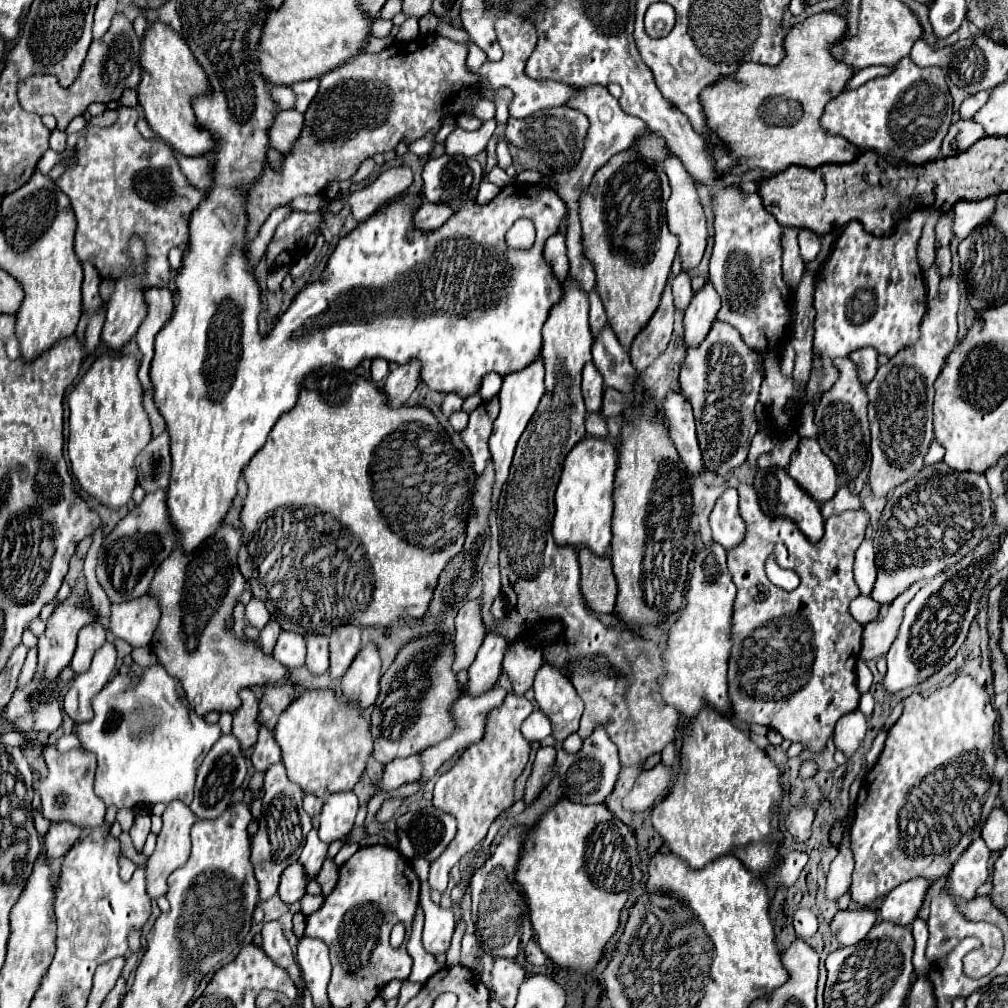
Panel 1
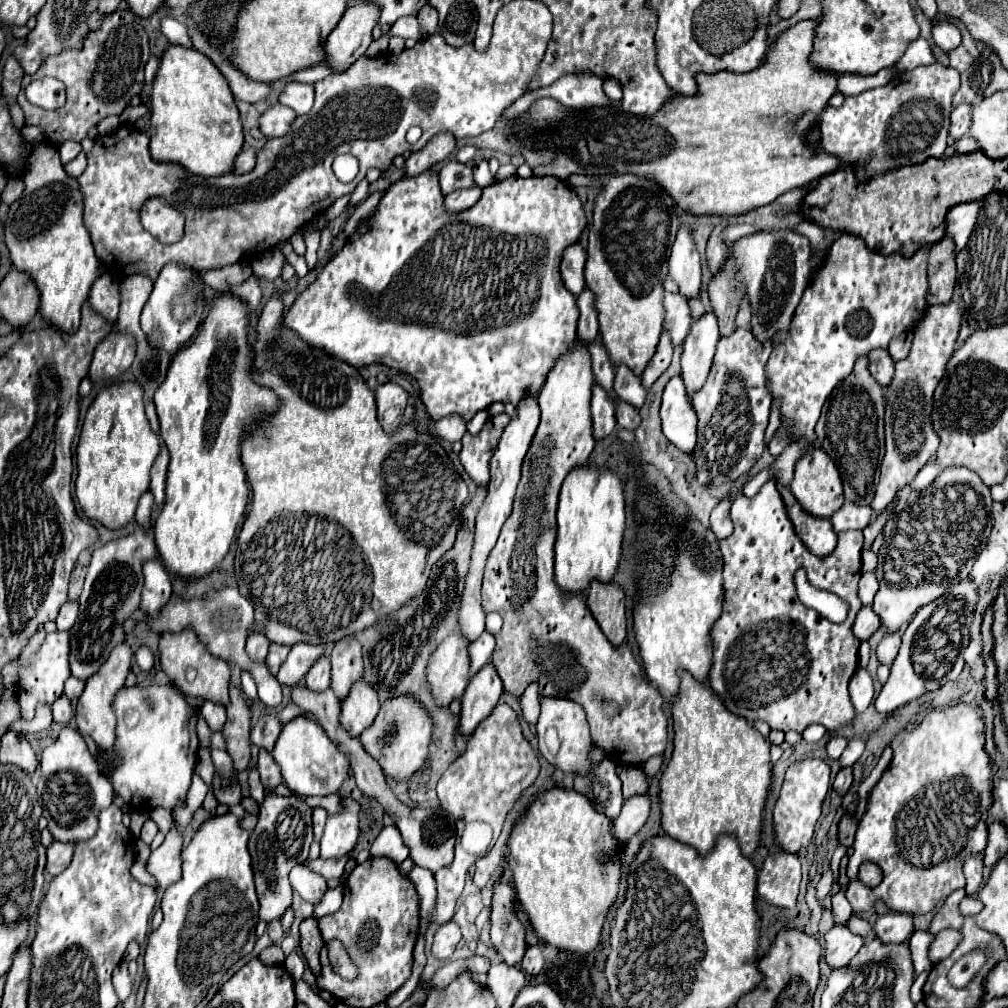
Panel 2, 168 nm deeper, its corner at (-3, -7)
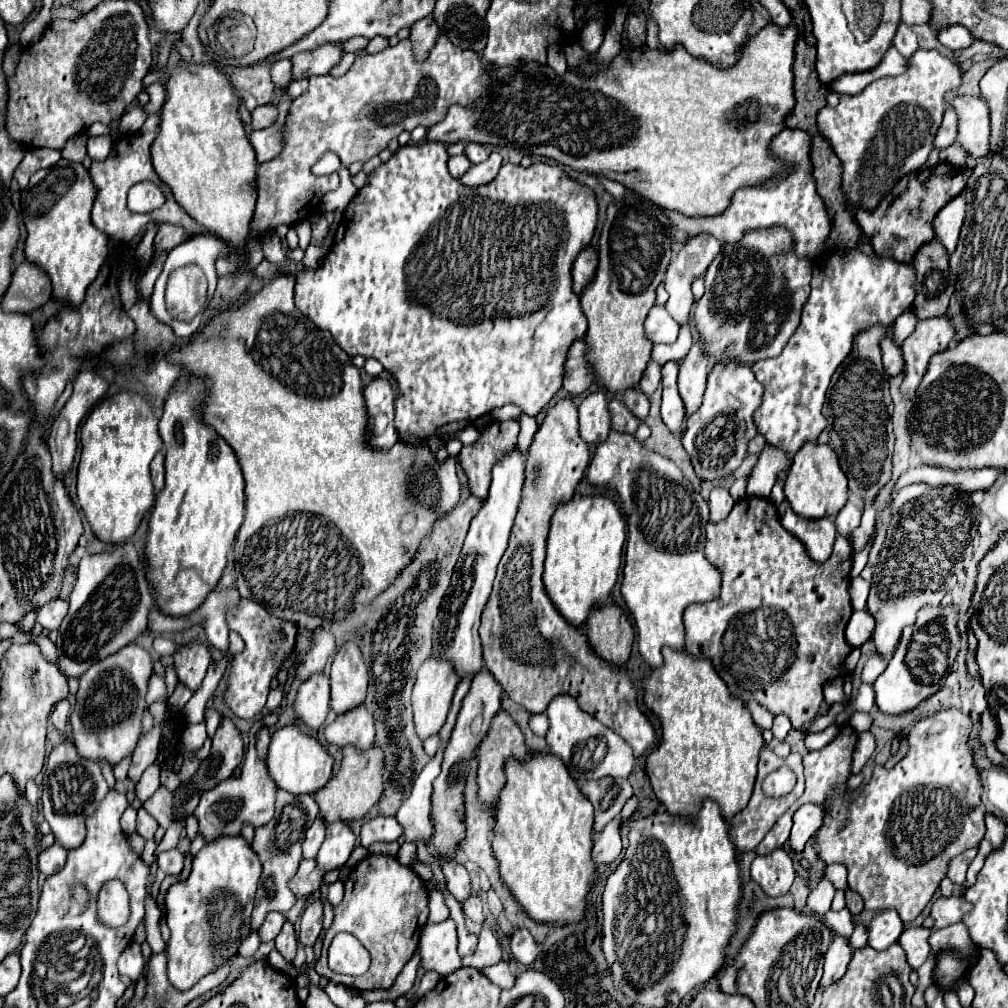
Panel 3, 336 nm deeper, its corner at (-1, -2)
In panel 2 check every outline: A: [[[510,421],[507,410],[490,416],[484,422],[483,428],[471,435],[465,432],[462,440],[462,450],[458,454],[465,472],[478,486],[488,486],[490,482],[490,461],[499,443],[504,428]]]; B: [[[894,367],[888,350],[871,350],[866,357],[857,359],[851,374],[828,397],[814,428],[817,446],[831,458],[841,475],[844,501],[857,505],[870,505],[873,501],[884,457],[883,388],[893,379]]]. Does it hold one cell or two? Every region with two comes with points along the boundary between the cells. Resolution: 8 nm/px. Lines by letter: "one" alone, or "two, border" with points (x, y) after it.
A: one
B: two, border (866, 357), (870, 375), (882, 388)

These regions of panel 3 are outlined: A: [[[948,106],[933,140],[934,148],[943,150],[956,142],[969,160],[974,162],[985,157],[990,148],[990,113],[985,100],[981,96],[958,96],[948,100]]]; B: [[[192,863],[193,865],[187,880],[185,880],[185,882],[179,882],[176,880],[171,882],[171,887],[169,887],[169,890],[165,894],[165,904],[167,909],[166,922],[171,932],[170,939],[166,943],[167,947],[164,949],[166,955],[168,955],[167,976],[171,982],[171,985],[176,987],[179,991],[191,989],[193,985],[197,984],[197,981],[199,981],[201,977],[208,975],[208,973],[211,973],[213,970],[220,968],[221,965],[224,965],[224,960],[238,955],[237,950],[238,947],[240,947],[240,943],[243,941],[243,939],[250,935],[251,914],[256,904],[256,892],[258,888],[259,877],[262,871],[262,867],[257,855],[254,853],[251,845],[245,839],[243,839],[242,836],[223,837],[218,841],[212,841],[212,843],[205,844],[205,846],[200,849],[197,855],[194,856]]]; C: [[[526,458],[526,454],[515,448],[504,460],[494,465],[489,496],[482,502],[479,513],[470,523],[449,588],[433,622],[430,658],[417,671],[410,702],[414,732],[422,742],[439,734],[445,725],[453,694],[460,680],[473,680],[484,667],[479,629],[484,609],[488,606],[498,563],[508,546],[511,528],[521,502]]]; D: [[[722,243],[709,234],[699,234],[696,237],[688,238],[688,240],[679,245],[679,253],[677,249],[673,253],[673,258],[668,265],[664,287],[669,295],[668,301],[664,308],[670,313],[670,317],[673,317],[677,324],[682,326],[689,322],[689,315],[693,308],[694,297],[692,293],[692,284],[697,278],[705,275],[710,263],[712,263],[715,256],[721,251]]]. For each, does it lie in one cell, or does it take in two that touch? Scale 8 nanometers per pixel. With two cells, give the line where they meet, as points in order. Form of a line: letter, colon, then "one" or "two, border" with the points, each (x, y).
A: two, border (949, 108), (956, 114), (957, 118), (956, 141)
B: one
C: two, border (430, 657), (443, 659), (451, 667), (459, 680)
D: one

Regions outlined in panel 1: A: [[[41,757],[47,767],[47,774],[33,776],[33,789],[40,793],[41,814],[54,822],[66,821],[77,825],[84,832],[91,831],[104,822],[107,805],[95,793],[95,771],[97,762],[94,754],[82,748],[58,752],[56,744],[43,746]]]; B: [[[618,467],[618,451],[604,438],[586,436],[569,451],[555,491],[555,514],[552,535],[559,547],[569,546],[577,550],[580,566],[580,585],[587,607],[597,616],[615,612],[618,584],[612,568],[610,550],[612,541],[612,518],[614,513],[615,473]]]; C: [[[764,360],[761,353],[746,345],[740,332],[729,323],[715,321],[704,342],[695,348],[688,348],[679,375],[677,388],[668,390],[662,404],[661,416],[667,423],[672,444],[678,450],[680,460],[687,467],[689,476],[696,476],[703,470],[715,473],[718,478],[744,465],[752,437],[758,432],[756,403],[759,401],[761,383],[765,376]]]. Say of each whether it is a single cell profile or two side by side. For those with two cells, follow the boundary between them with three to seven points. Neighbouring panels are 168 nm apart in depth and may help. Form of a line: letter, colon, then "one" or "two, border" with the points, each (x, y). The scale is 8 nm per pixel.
A: one
B: two, border (577, 550), (584, 545), (598, 556), (609, 556)
C: two, border (676, 388), (691, 406), (697, 445), (701, 453), (704, 469)

